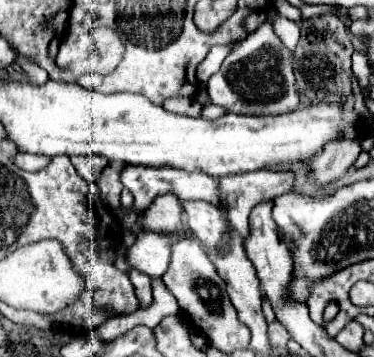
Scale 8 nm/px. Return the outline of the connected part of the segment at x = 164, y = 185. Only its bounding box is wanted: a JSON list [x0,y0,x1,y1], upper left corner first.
[120,165,228,223]

